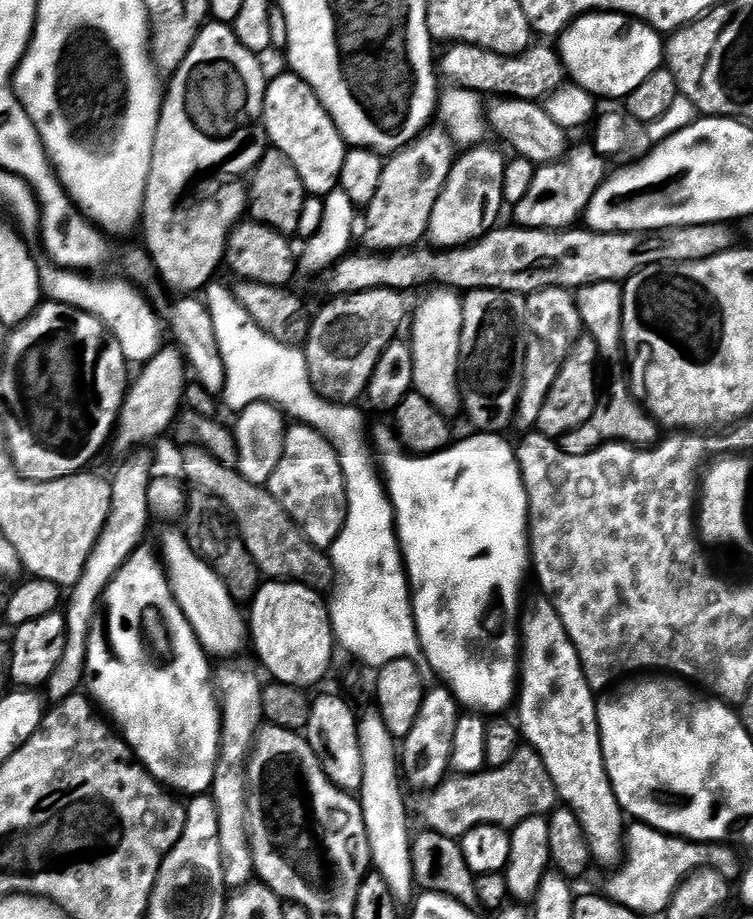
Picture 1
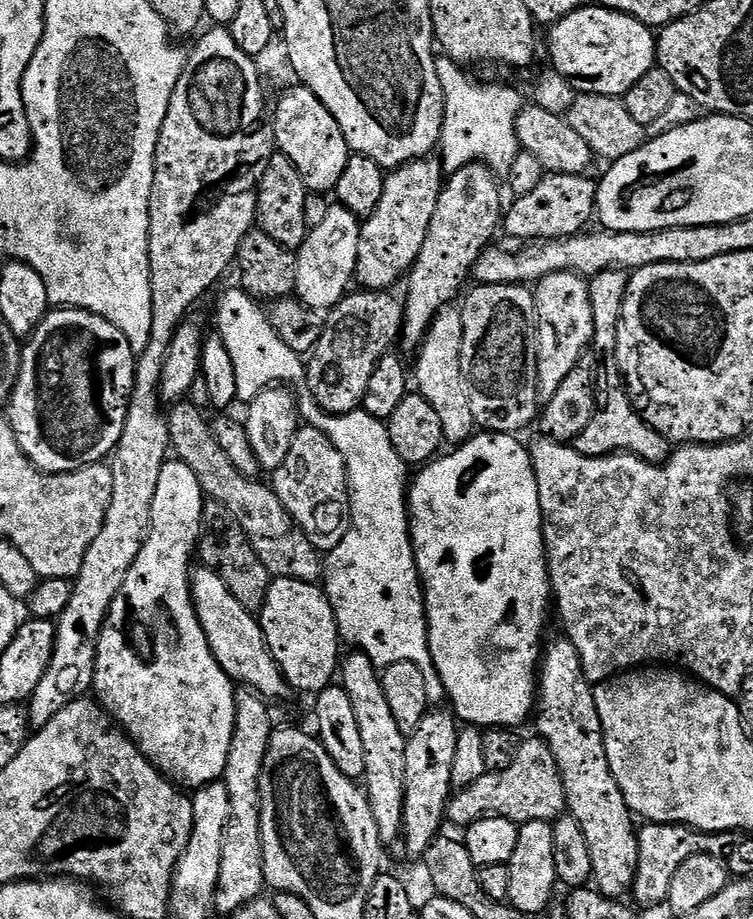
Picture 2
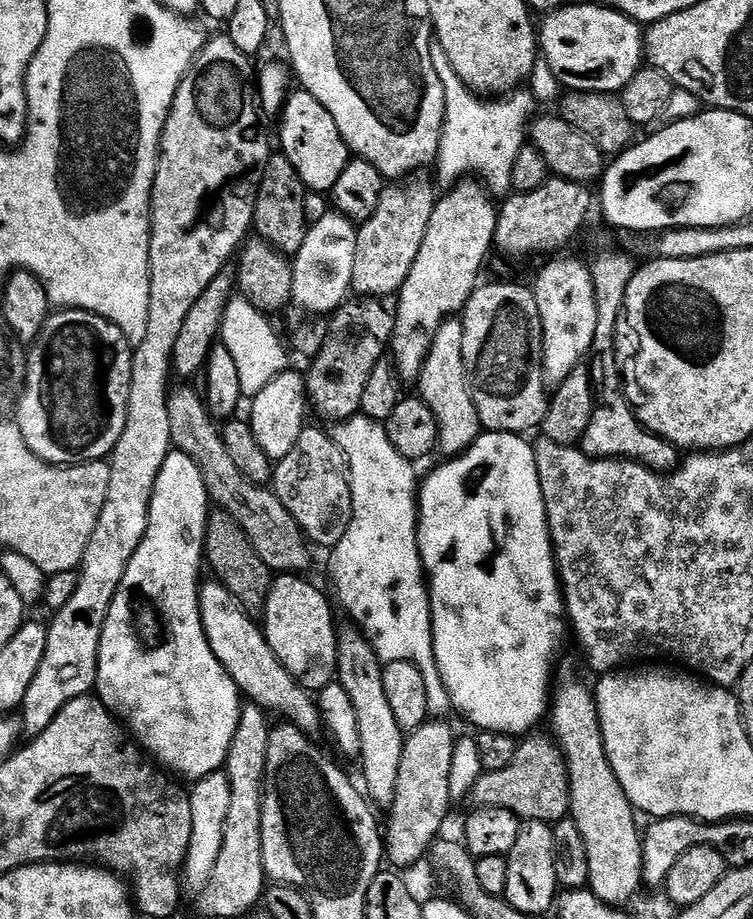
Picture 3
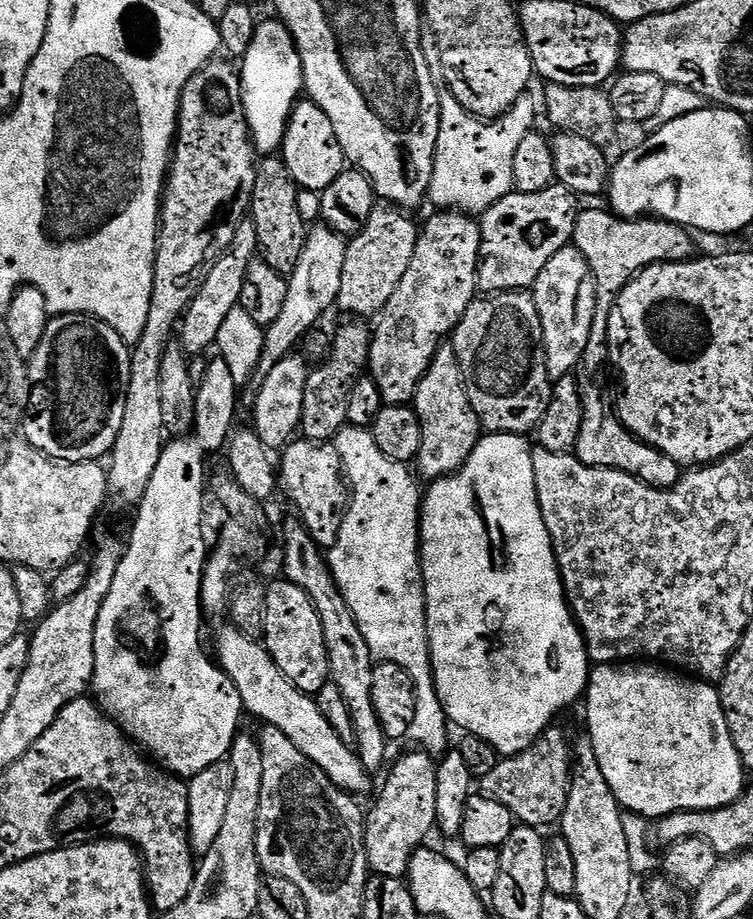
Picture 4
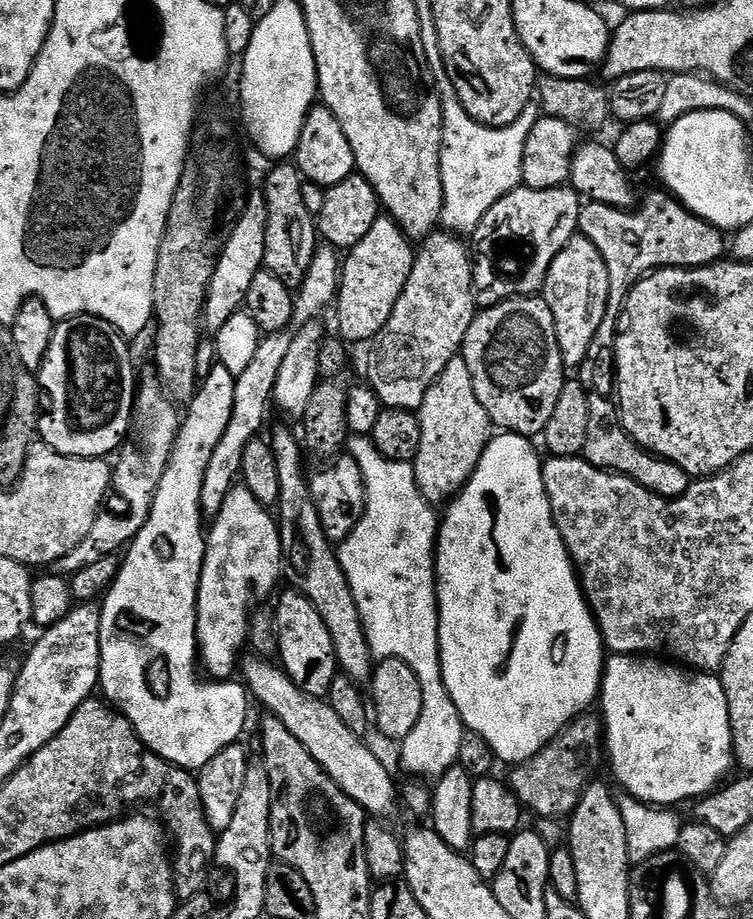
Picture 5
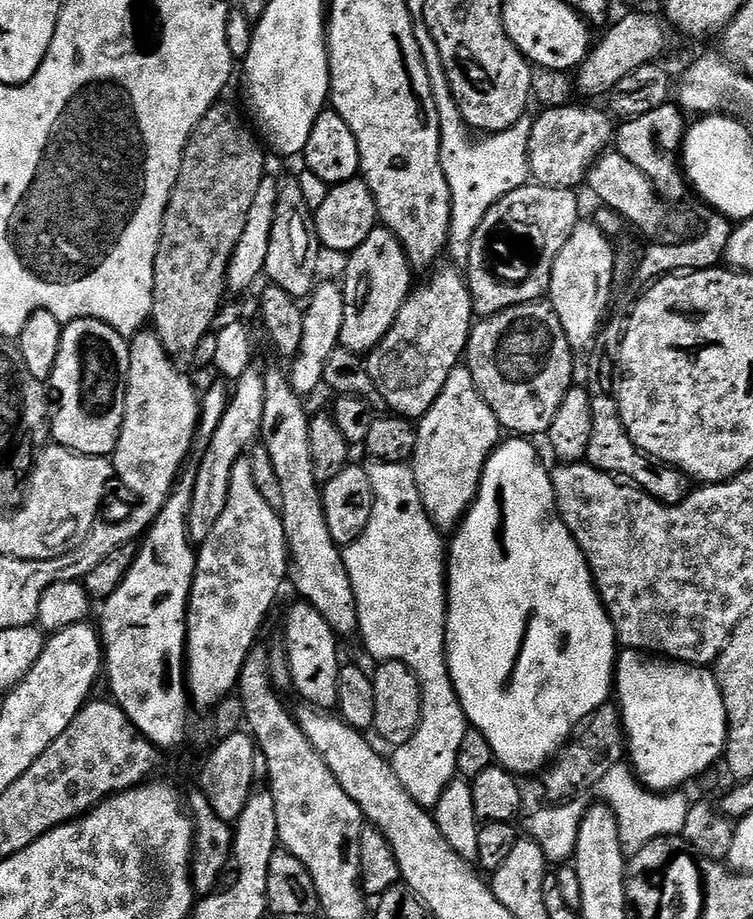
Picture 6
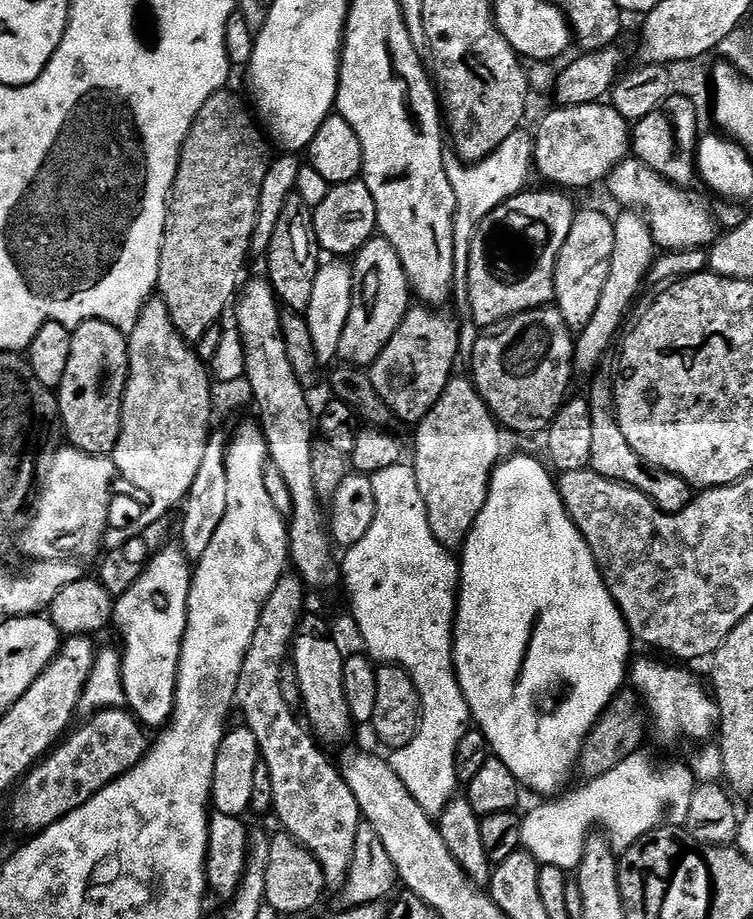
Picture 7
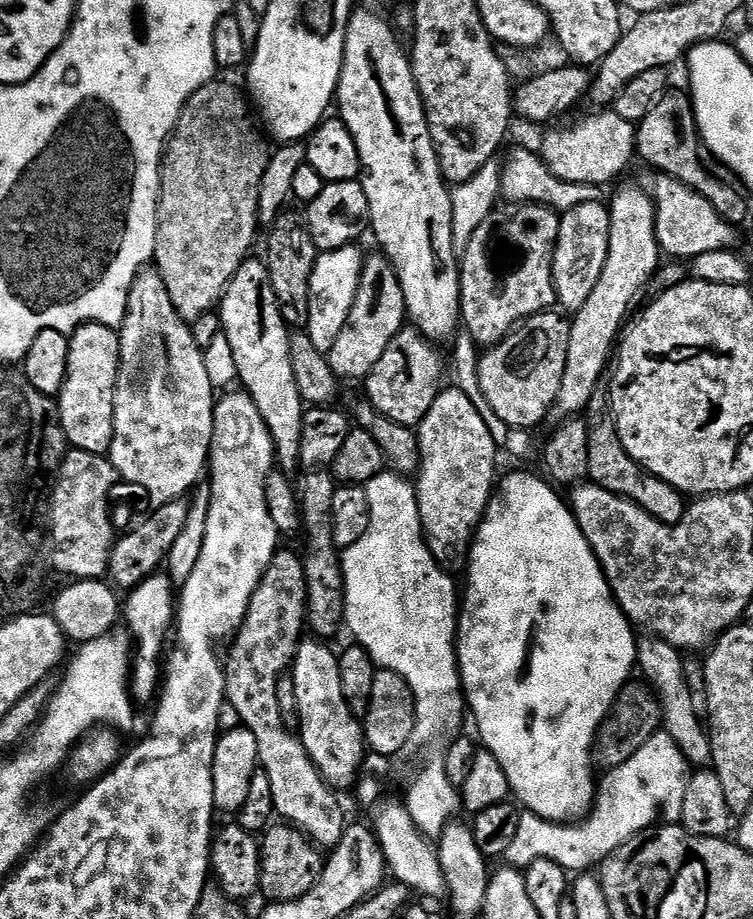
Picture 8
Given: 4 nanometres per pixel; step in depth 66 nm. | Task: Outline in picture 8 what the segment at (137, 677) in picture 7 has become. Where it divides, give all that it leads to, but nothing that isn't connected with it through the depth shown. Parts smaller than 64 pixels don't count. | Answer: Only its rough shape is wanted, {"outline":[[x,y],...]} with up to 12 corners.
{"outline":[[173,577],[131,589],[126,618],[135,643],[137,701],[160,684],[160,655],[178,616]]}

